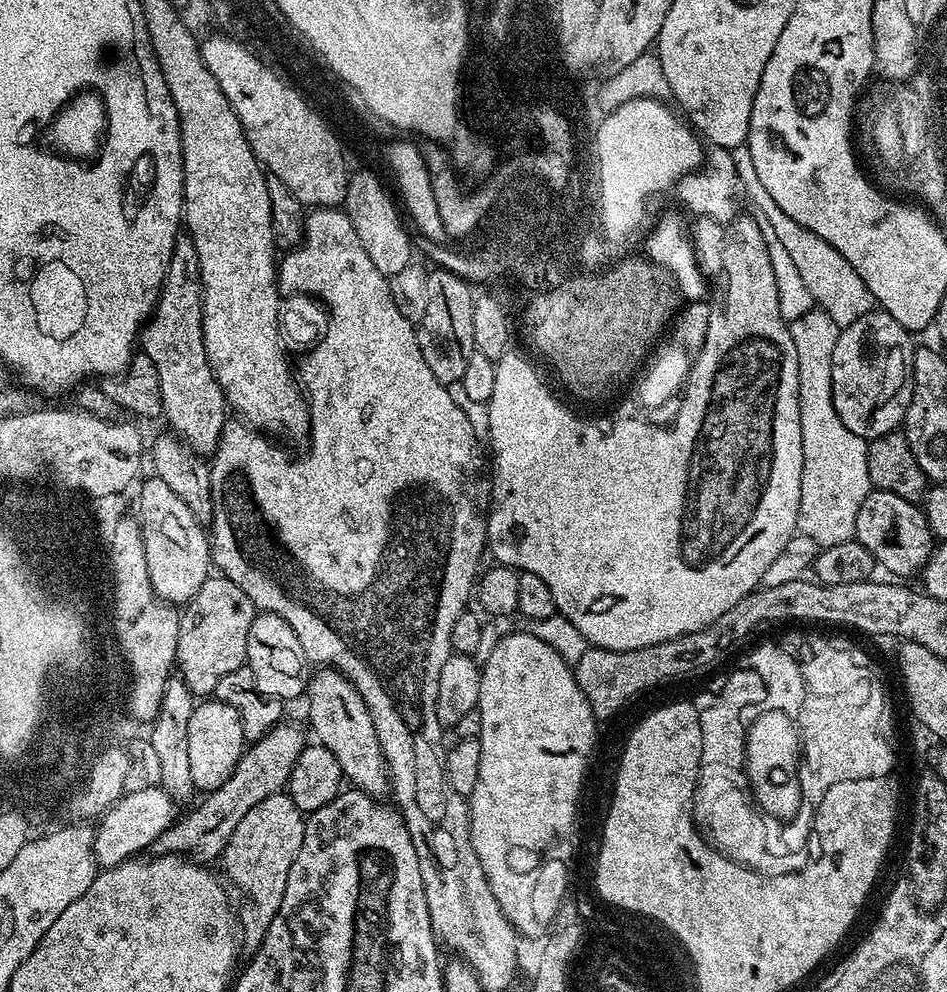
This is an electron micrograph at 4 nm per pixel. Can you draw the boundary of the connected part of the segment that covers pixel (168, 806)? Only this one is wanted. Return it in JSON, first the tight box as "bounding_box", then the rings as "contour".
{"bounding_box":[95,788,178,869],"contour":[[[147,788],[137,792],[125,791],[120,799],[102,816],[95,825],[96,863],[101,869],[112,868],[115,864],[122,864],[125,860],[139,857],[143,850],[151,849],[154,838],[162,834],[177,819],[178,808],[172,803],[163,788]]]}

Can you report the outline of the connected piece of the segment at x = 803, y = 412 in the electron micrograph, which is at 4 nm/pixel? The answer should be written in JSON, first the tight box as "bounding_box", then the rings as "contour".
{"bounding_box":[788,306,872,548],"contour":[[[819,306],[813,307],[811,312],[802,314],[802,318],[788,324],[788,333],[794,342],[794,350],[798,354],[798,386],[796,397],[800,403],[800,425],[802,426],[802,494],[800,495],[800,509],[796,527],[799,535],[814,538],[818,546],[829,548],[838,542],[853,539],[856,531],[856,519],[862,502],[868,496],[872,483],[868,477],[868,445],[858,434],[850,434],[846,426],[838,418],[834,410],[832,397],[832,379],[830,366],[834,358],[834,346],[840,337],[841,325],[830,318]]]}

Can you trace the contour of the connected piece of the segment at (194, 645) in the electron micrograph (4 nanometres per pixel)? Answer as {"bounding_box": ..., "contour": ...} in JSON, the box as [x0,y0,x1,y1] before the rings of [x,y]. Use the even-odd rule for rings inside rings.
{"bounding_box":[176,574,258,698],"contour":[[[216,574],[209,578],[197,594],[191,601],[183,605],[182,611],[180,612],[180,629],[178,630],[178,646],[176,647],[176,664],[178,665],[178,672],[184,675],[184,684],[192,692],[197,692],[200,698],[207,697],[220,684],[220,679],[223,676],[228,676],[231,672],[236,672],[240,667],[245,667],[246,661],[248,659],[248,650],[250,647],[250,639],[248,640],[248,635],[252,632],[252,619],[258,616],[257,609],[254,607],[252,600],[246,598],[246,594],[242,594],[242,590],[238,590],[238,586],[234,586],[234,582],[230,582],[224,575]]]}

